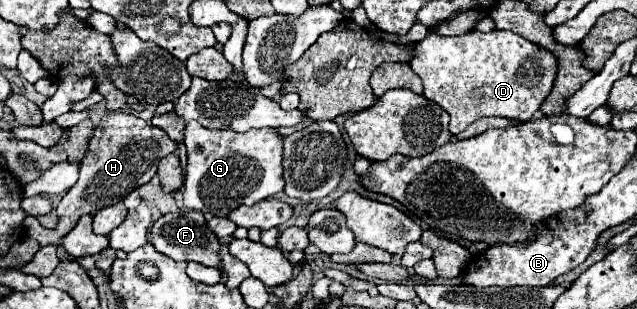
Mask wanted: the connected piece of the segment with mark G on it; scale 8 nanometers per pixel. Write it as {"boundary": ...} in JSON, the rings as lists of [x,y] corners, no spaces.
{"boundary":[[[198,123],[186,125],[184,145],[188,149],[184,207],[200,213],[226,217],[240,205],[252,205],[284,189],[284,137],[276,129],[254,129],[236,133],[232,129],[206,129]]]}

